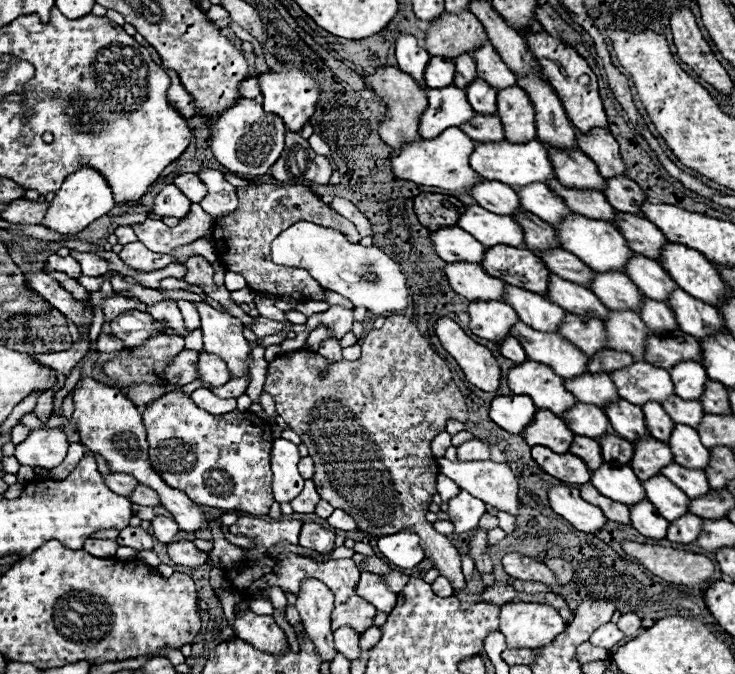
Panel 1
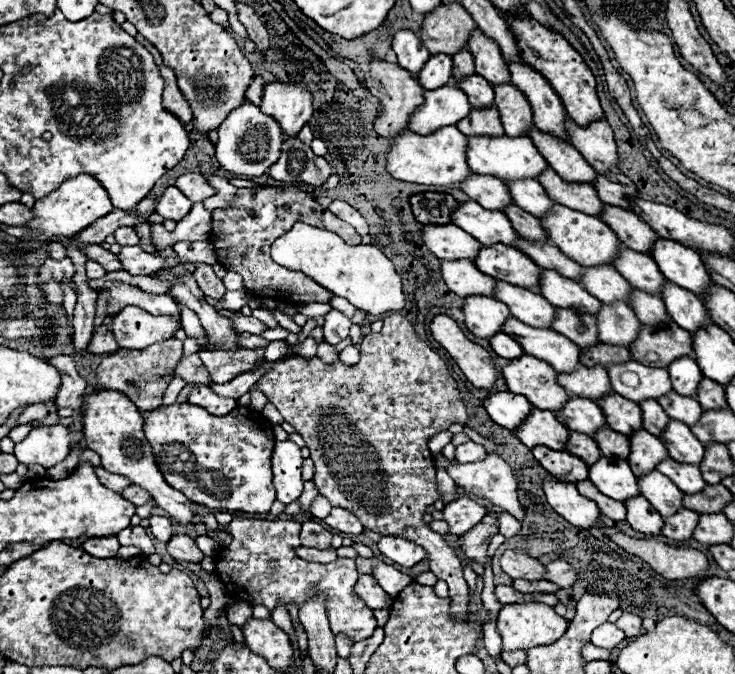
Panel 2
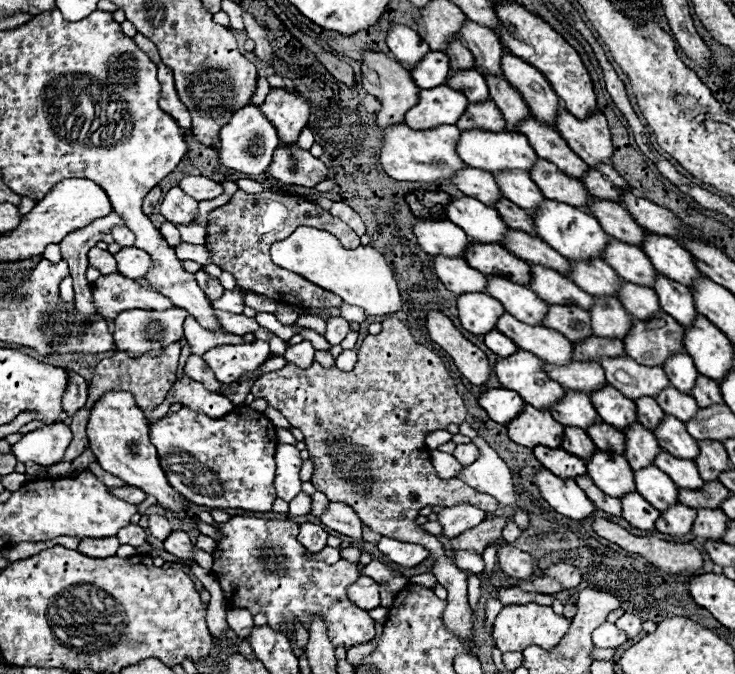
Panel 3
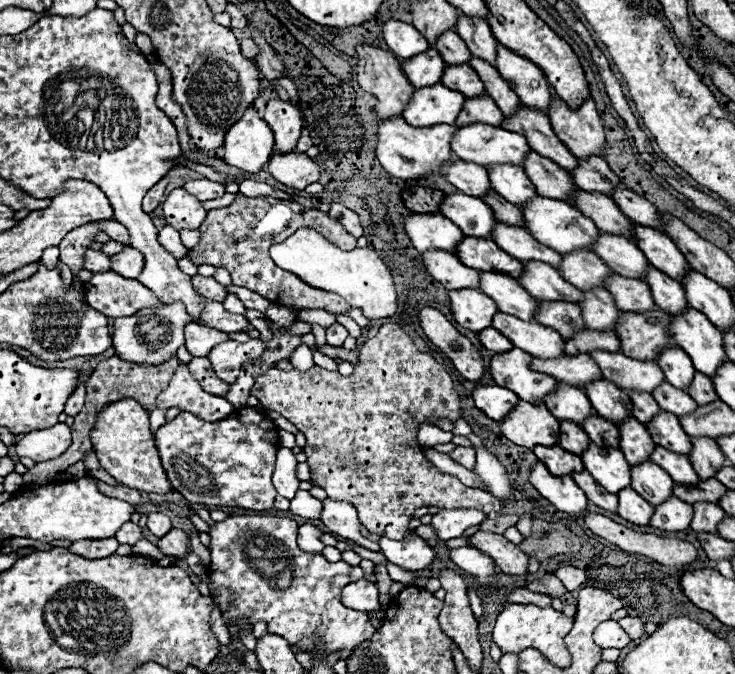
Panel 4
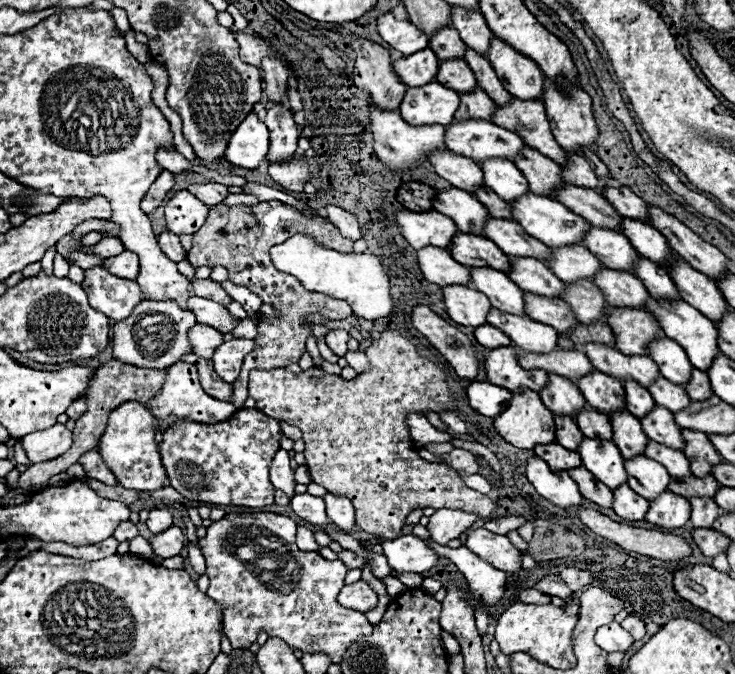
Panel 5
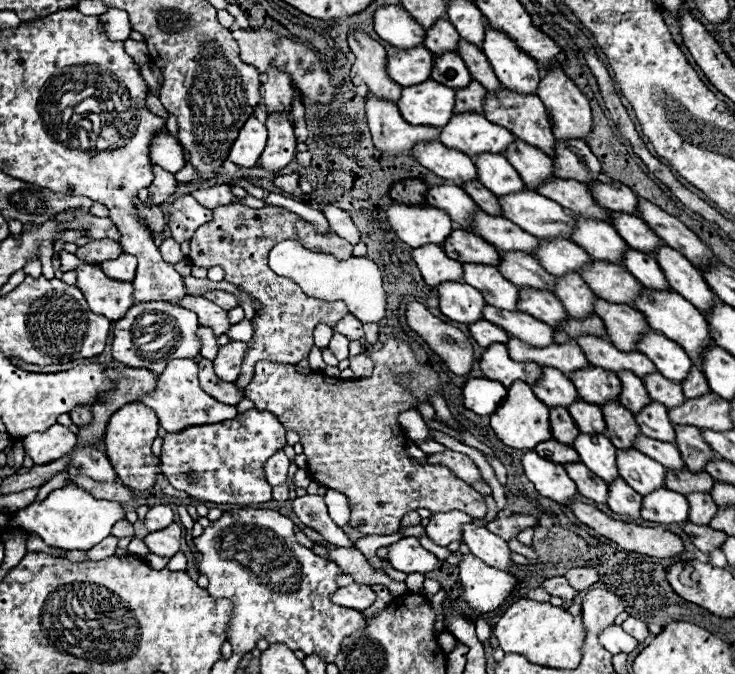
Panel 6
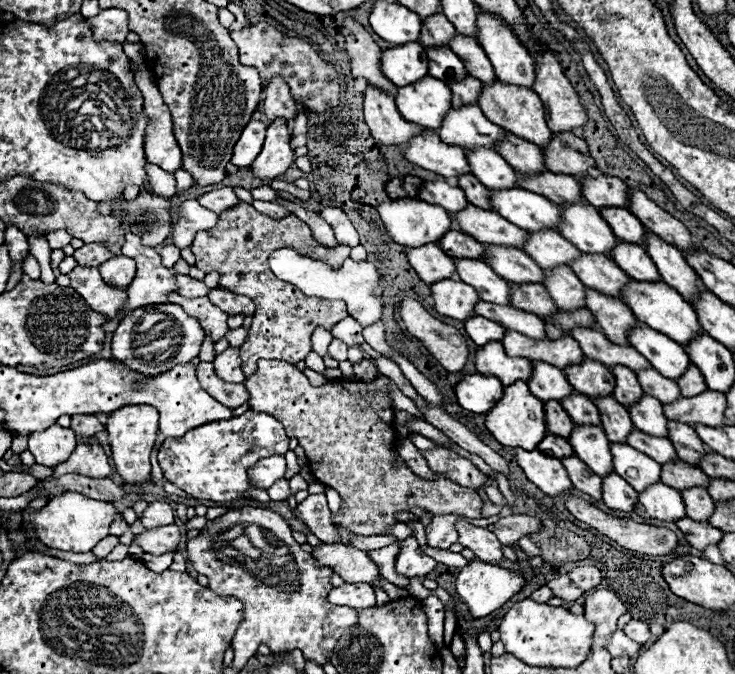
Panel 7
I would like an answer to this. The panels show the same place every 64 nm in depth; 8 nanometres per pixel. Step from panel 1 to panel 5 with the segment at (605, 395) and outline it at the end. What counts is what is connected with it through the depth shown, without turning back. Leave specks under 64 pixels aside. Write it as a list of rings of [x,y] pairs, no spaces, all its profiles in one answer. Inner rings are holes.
[[[552,350],[546,354],[538,352],[516,352],[516,358],[522,368],[532,370],[532,368],[542,368],[548,372],[556,372],[564,378],[576,380],[588,372],[592,372],[592,364],[588,362],[588,356],[580,350]]]

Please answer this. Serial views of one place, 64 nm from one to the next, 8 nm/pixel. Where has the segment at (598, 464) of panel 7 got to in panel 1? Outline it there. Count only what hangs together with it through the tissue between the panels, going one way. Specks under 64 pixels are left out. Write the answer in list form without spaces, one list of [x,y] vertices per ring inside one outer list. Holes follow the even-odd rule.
[[[602,462],[600,468],[592,470],[590,482],[600,494],[628,506],[644,500],[644,488],[628,464]]]

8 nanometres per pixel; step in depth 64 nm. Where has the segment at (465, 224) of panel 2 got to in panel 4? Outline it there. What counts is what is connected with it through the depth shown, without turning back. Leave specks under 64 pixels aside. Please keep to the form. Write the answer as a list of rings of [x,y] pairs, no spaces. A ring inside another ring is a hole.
[[[462,192],[444,194],[440,202],[440,214],[450,218],[466,236],[490,238],[496,218],[488,206],[476,196]]]

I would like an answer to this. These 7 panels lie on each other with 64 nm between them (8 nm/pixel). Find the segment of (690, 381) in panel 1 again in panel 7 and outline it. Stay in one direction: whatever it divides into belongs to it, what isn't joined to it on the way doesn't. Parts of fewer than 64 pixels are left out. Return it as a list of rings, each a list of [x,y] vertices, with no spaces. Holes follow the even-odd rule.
[[[648,326],[630,328],[628,342],[666,378],[680,378],[690,364],[686,350],[678,342],[672,342],[668,336]]]

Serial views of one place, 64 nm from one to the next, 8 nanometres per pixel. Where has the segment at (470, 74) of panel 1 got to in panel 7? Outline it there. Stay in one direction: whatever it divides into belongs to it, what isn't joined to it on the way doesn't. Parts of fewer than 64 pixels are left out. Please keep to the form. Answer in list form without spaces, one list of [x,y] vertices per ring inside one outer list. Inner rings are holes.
[[[432,14],[422,22],[418,42],[422,46],[448,46],[452,36],[456,36],[456,30],[444,18],[444,14]]]

